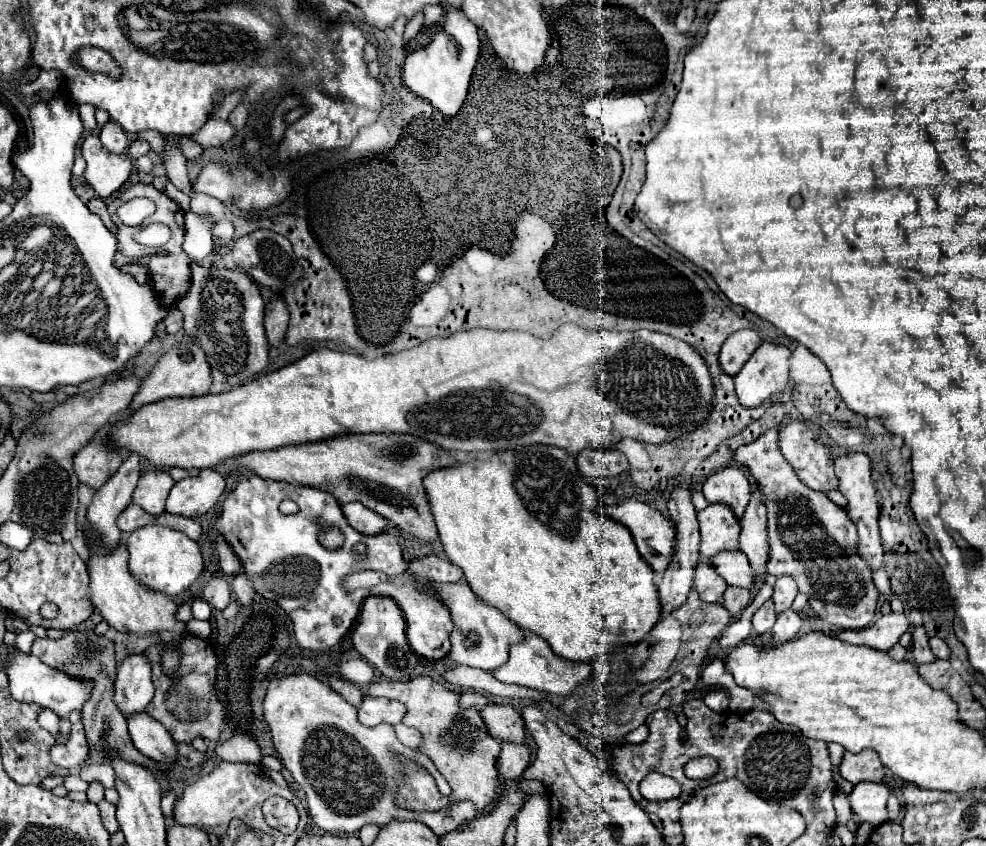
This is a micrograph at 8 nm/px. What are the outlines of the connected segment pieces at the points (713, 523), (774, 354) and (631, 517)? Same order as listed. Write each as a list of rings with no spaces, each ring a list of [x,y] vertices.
[[[710,503],[706,509],[698,511],[700,523],[700,555],[712,559],[720,551],[736,551],[740,537],[740,519],[732,515],[732,507],[726,503]]]
[[[768,341],[760,343],[760,347],[754,351],[754,355],[744,363],[742,371],[734,375],[736,395],[738,395],[742,407],[748,407],[748,409],[760,407],[770,397],[782,395],[786,391],[788,381],[790,381],[788,357],[790,357],[790,349],[786,345],[776,345],[776,343],[768,343]]]
[[[628,499],[622,505],[604,505],[602,515],[616,519],[618,523],[622,523],[630,529],[634,543],[638,547],[638,553],[654,569],[656,577],[662,577],[664,571],[668,569],[668,565],[672,563],[672,555],[674,555],[674,545],[676,545],[674,523],[670,519],[666,519],[658,509],[654,509],[642,501],[636,501],[636,499]]]

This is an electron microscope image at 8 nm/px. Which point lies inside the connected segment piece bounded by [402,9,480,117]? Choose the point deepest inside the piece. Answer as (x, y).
(441, 72)

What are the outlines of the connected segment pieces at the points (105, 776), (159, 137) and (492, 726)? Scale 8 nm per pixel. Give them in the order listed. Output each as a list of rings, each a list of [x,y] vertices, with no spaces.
[[[102,763],[102,765],[88,765],[88,767],[82,767],[80,769],[80,777],[84,781],[100,781],[104,783],[104,787],[108,789],[114,789],[116,787],[116,773],[112,769],[110,763]]]
[[[140,131],[136,137],[142,139],[142,141],[148,141],[150,149],[162,153],[162,147],[164,147],[164,135],[162,133],[158,133],[158,131]]]
[[[492,703],[482,709],[482,717],[488,725],[488,733],[500,741],[524,741],[524,721],[512,705]]]

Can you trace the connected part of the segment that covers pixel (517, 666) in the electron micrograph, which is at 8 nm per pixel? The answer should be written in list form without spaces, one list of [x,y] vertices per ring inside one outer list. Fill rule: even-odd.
[[[532,635],[532,637],[524,639],[522,643],[512,645],[508,663],[498,667],[496,671],[490,671],[490,675],[502,683],[514,683],[514,685],[546,691],[550,695],[564,695],[566,697],[566,695],[572,695],[574,689],[578,685],[582,685],[582,681],[588,681],[594,675],[594,663],[592,661],[582,663],[582,661],[562,659],[560,655],[556,655],[552,651],[552,647],[542,637]]]

